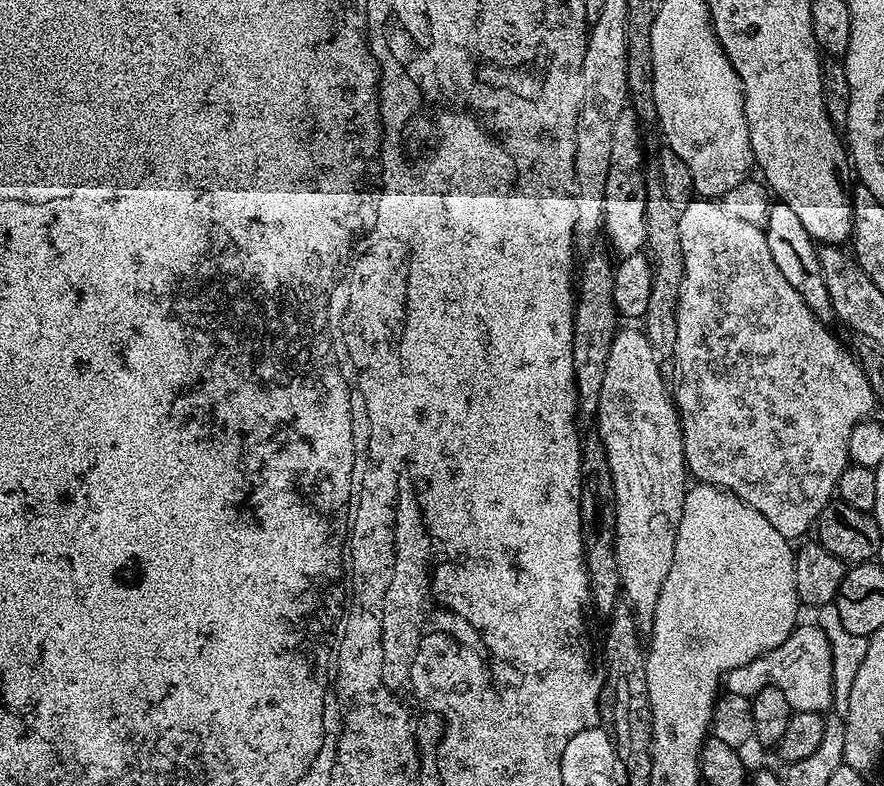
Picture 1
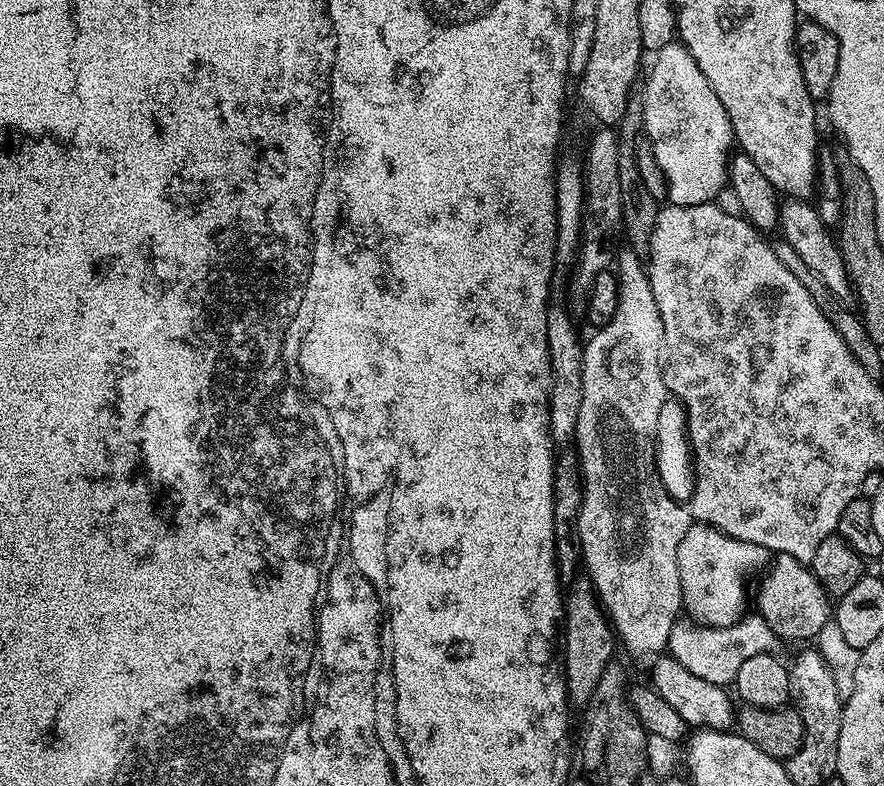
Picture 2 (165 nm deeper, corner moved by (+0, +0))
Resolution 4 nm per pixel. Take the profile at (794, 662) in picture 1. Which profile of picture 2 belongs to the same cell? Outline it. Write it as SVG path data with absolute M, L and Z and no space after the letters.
M758 614L741 615L735 624L725 628L712 628L708 624L698 624L691 619L681 619L672 627L668 639L667 651L675 660L682 662L690 674L725 686L735 685L738 666L746 662L746 658L754 658L754 654L775 653L776 647L782 644L779 636L770 630L770 626Z

